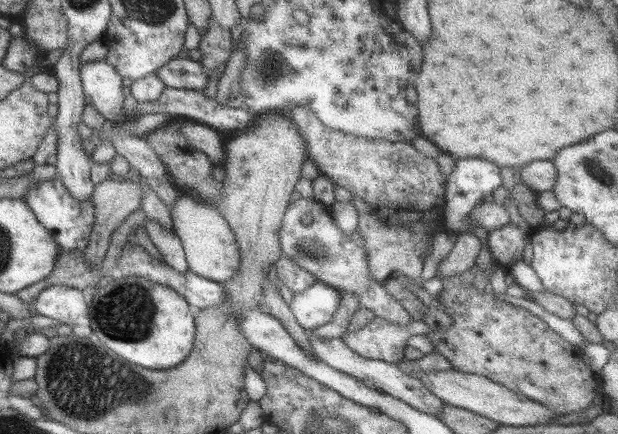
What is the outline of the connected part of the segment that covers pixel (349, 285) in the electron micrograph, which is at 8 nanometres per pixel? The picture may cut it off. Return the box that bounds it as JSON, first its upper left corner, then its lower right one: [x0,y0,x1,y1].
[278,197,412,326]

